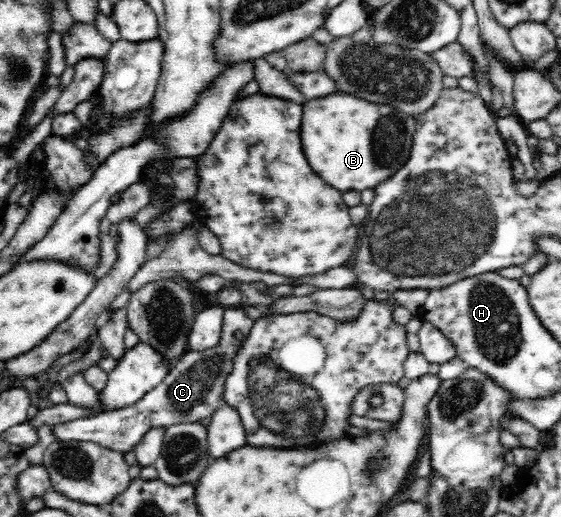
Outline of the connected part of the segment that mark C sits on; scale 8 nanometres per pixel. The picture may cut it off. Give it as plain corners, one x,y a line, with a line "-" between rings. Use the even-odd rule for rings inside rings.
225,307
222,331
218,345
204,351
188,350
178,363
171,365
166,377
154,388
142,395
136,403
114,411
100,412
89,418
61,423
54,426
60,441
93,441
103,447
129,452
152,427
169,428
173,425
200,422
211,415
223,403
225,381
234,369
234,358
249,336
254,321
239,307

